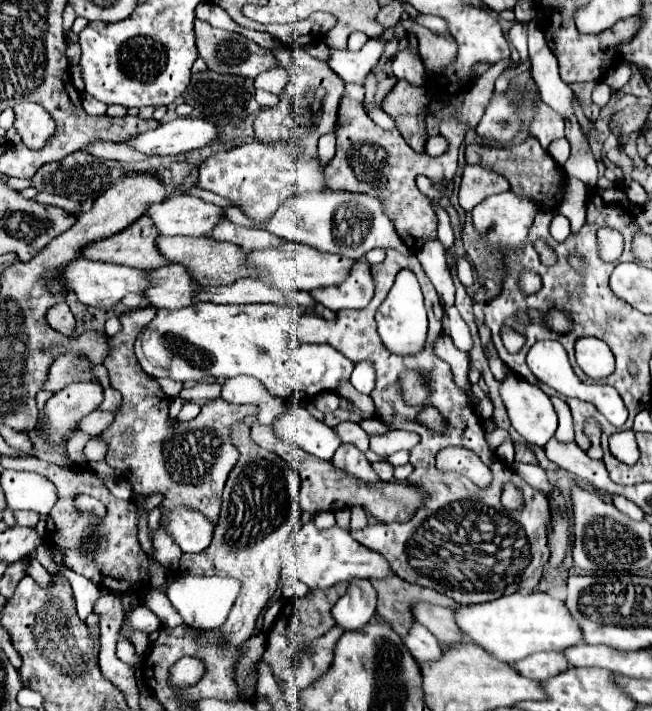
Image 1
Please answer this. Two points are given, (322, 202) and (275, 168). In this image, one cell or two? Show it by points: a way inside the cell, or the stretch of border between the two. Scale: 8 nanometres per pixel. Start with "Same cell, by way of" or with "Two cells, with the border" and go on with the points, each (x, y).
Two cells, with the border (249, 217), (259, 222), (267, 221), (276, 213), (279, 206), (289, 198), (295, 195), (302, 195), (305, 191), (324, 192), (327, 188)

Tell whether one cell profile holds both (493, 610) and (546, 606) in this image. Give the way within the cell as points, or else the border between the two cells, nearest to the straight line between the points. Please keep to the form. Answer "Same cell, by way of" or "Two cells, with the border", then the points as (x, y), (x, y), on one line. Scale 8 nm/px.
Same cell, by way of (520, 612)

